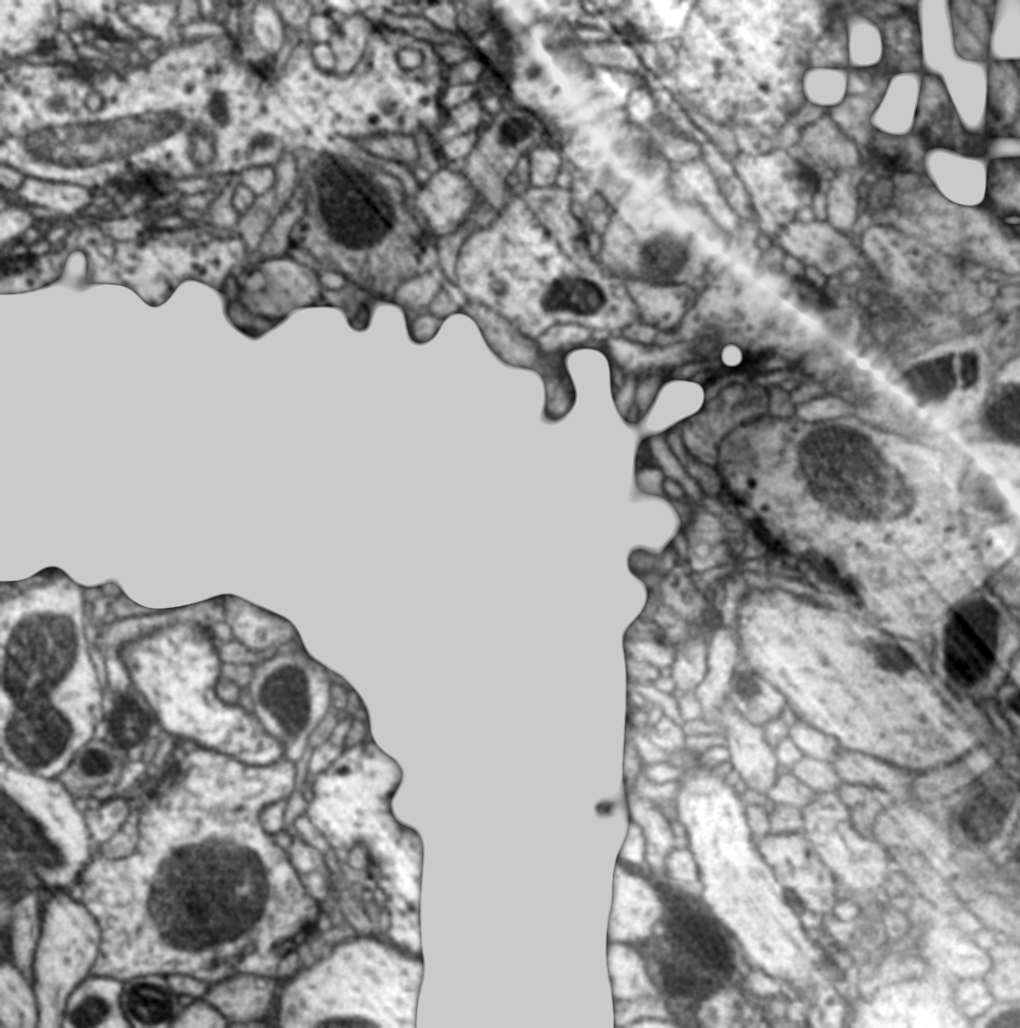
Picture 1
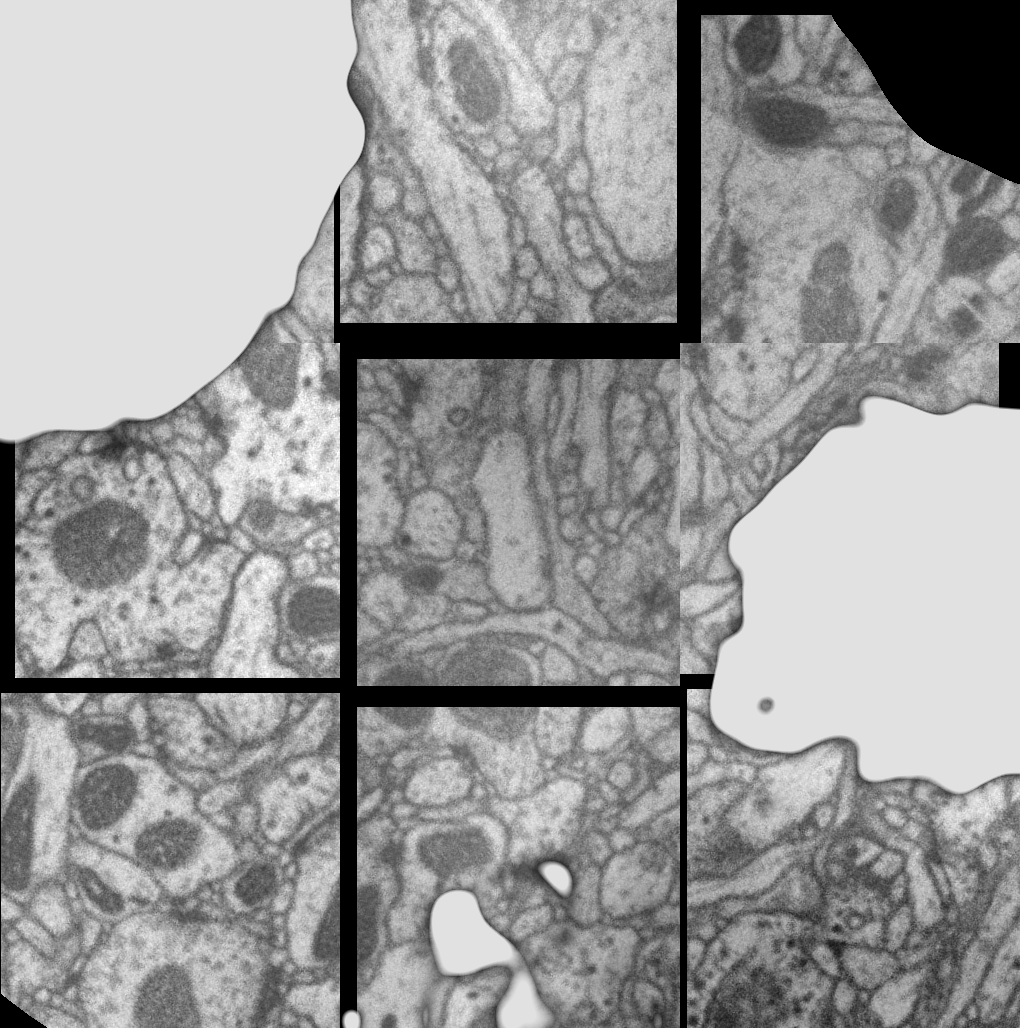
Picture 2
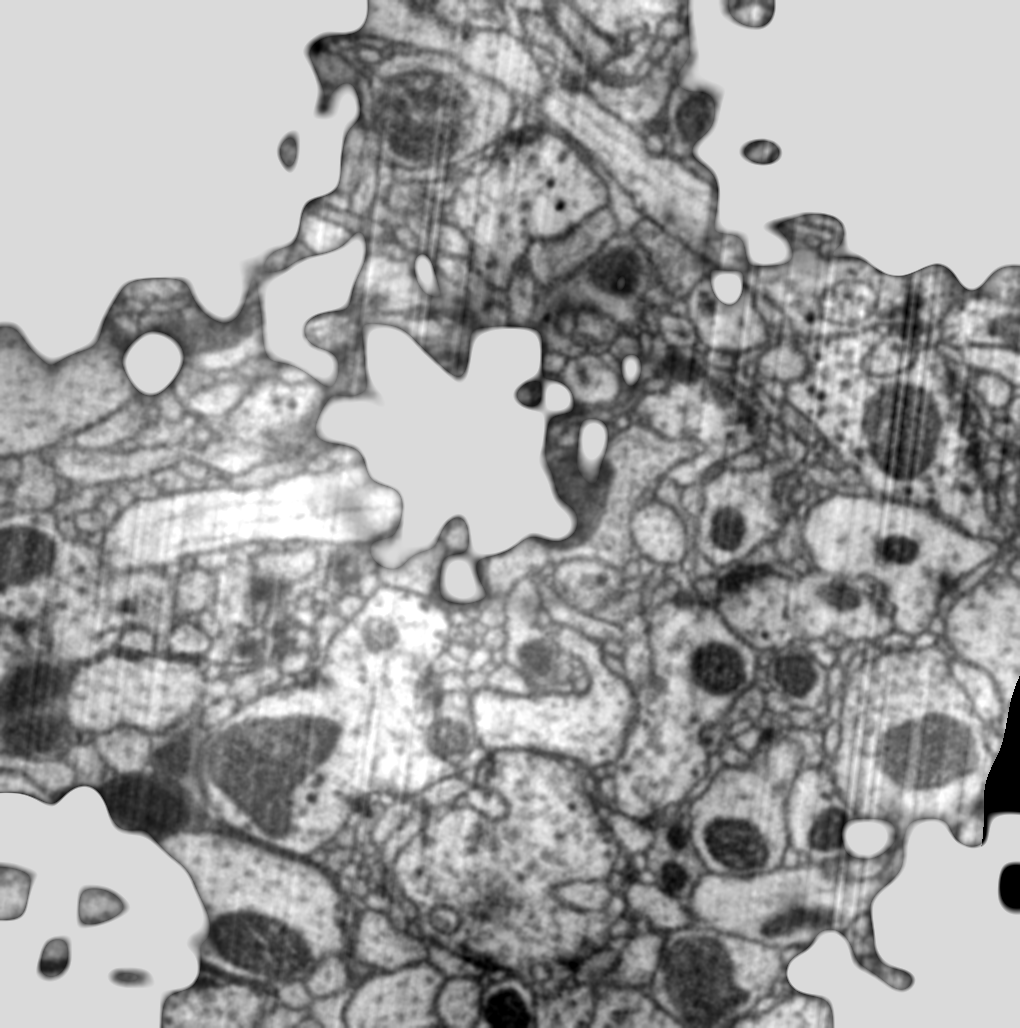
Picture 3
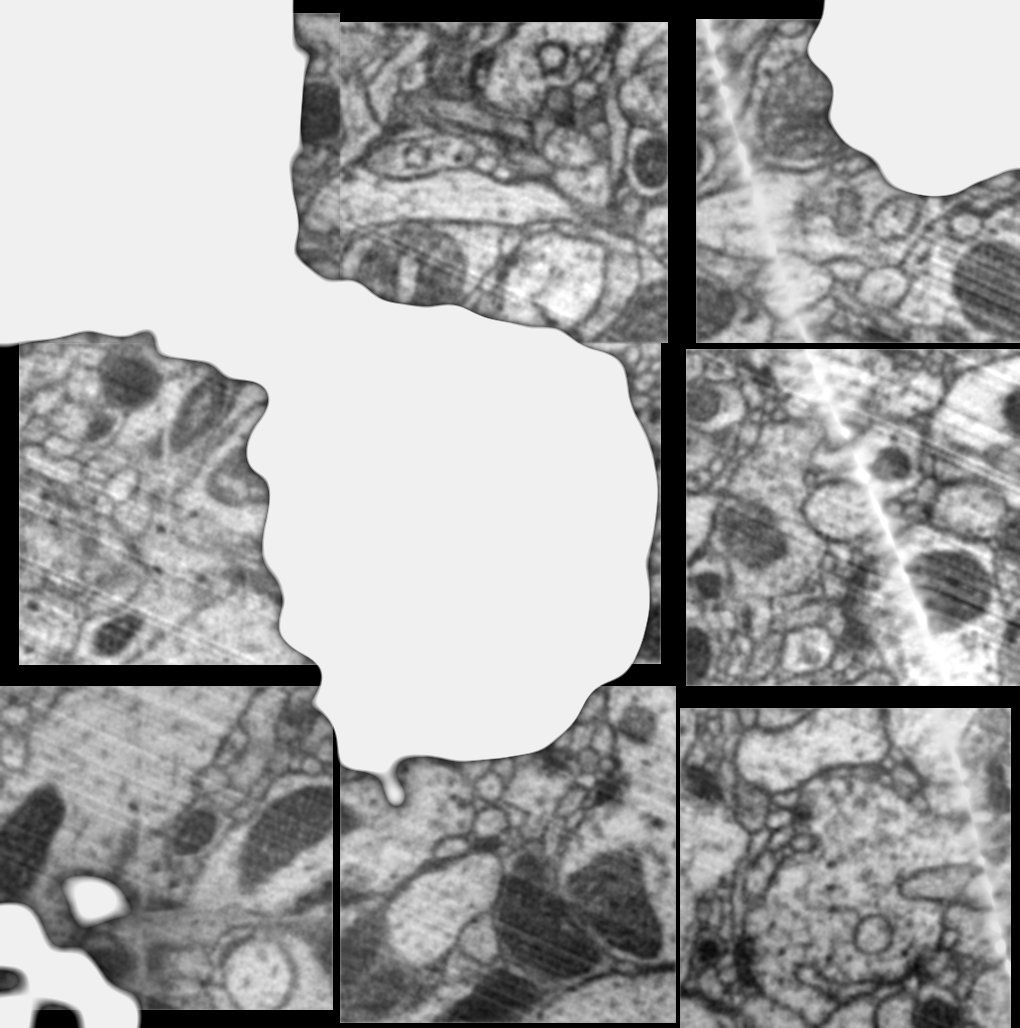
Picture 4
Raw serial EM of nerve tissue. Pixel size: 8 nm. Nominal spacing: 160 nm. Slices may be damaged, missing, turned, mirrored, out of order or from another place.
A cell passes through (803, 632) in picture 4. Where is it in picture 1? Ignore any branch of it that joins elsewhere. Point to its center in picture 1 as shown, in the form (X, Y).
(175, 668)

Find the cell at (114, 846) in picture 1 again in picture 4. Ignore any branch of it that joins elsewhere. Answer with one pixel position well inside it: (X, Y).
(943, 885)

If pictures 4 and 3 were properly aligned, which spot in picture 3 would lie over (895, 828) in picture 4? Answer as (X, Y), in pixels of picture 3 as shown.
(565, 830)

